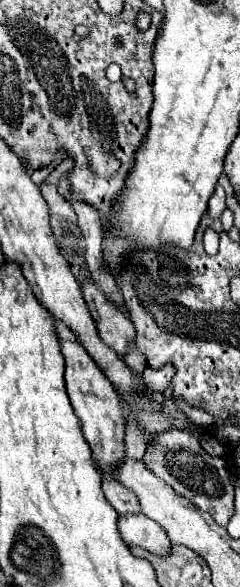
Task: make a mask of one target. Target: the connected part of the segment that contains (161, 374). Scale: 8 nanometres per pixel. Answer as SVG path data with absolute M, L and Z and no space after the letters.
M162 365L160 369L152 369L152 367L146 367L144 369L144 373L142 373L142 377L144 377L144 381L146 381L146 385L156 393L156 391L166 391L166 387L168 387L168 383L172 381L172 377L174 377L174 365Z

